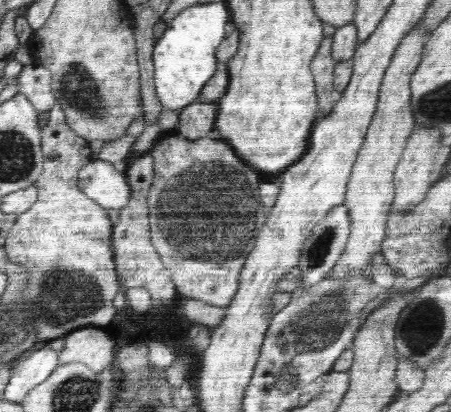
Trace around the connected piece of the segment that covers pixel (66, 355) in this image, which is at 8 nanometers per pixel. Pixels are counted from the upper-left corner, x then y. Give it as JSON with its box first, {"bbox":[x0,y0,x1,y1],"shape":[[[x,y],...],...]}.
{"bbox":[58,328,115,373],"shape":[[[83,328],[65,336],[65,344],[58,352],[61,364],[80,362],[92,371],[101,373],[112,366],[115,340],[97,328]]]}

